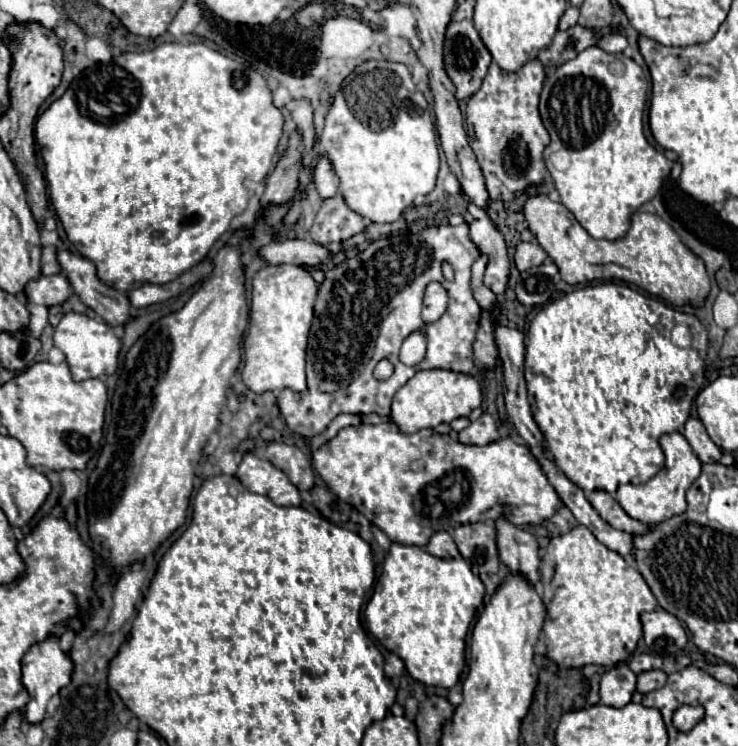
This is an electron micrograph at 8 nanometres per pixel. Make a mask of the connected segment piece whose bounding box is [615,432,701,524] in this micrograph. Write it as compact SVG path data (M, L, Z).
M681 432L663 434L659 440L663 452L665 452L665 466L659 470L649 482L645 484L625 484L619 486L615 498L621 504L621 508L635 520L641 520L645 524L659 524L665 522L677 514L683 514L687 508L685 492L695 482L695 478L701 474L701 462L691 450L687 438Z

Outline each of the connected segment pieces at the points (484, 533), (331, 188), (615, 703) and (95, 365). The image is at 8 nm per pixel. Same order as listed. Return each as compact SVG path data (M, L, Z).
M491 522L463 524L453 530L453 540L465 560L471 562L473 572L495 574L499 570L499 556L495 544L495 526Z
M325 156L315 168L315 186L317 186L317 192L319 192L319 196L323 200L335 196L337 190L339 190L339 178L335 176L333 166L331 166L331 162Z
M625 662L613 666L601 676L601 690L599 690L601 702L613 708L621 708L629 704L635 692L635 682L637 676L631 672L631 668Z
M67 312L55 328L55 346L67 356L73 380L77 382L87 378L105 378L117 370L121 340L111 332L111 328L103 320L95 320L77 312Z

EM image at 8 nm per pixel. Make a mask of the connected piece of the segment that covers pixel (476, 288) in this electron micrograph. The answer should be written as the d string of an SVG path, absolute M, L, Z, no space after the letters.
M479 256L473 262L473 266L471 266L471 290L473 290L473 296L479 302L481 310L483 312L491 312L497 306L497 296L491 290L487 290L487 286L483 284L485 266L487 266L487 258L485 256Z

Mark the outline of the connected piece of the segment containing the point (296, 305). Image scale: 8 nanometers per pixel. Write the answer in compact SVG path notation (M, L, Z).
M293 264L263 266L253 278L253 300L249 316L249 332L243 342L245 364L241 370L249 390L263 394L267 390L291 388L303 392L305 384L305 348L313 320L313 304L317 282L313 276Z

